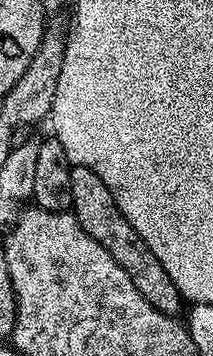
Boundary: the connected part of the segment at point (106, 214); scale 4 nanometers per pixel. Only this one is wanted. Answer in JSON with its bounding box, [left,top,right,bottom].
[70,167,182,317]

